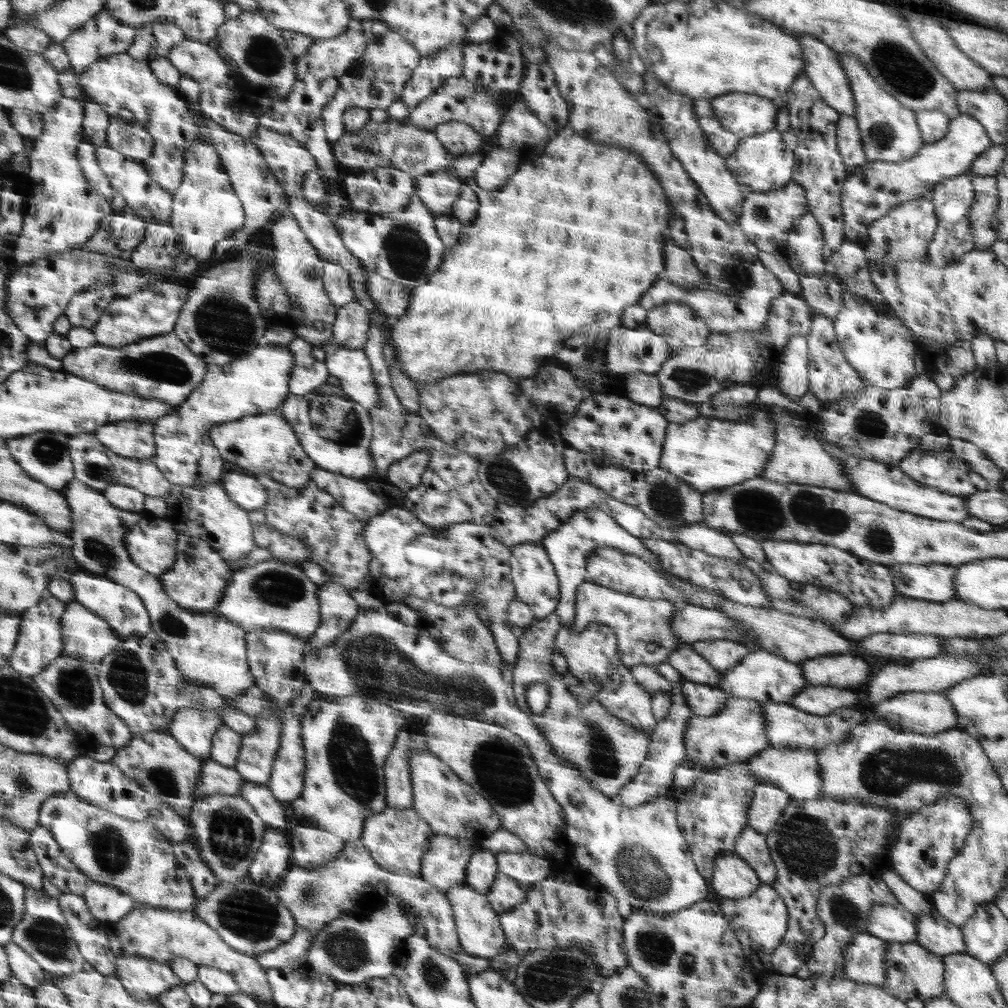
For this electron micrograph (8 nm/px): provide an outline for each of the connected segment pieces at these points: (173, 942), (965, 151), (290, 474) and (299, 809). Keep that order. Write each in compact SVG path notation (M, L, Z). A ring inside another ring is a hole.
M143 905L130 911L124 918L109 924L114 930L108 930L112 952L116 957L133 956L152 958L158 962L168 963L174 958L188 958L197 965L216 966L220 970L229 972L239 987L252 998L260 999L266 1006L274 1006L272 986L267 978L267 971L260 968L260 962L252 955L237 951L224 942L207 922L197 916L193 910L168 910L162 907Z
M969 114L951 119L948 132L936 142L925 145L912 158L900 162L868 161L860 170L847 176L841 191L843 232L846 241L864 245L867 228L900 204L920 199L930 187L944 179L964 175L971 164L993 145L985 128Z
M278 409L218 424L210 430L210 437L224 461L228 460L244 468L246 472L254 472L254 475L267 474L286 486L306 486L311 481L311 473L317 467L303 449L296 430L288 423L286 415Z
M318 692L317 696L302 714L304 788L301 796L290 801L290 808L300 822L331 831L345 840L358 841L366 818L388 808L383 766L407 717L386 703L378 704L358 696L334 697Z

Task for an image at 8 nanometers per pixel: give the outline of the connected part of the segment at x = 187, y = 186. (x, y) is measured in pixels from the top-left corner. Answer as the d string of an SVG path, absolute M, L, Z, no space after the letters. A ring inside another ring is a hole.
M205 142L202 144L192 144L188 146L188 150L184 152L184 158L188 158L188 166L184 170L184 186L180 186L178 192L174 194L174 212L171 214L171 225L180 232L180 240L184 252L196 260L208 260L212 256L214 244L224 240L228 242L228 236L232 230L238 230L244 224L244 210L242 210L242 202L236 198L234 190L230 188L231 176L228 175L227 168L222 163L222 157L218 153L218 147L214 142Z

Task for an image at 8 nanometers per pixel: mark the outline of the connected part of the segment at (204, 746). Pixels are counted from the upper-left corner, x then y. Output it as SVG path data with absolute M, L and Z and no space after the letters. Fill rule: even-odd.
M180 709L173 724L165 730L196 757L211 758L211 742L225 726L219 710Z

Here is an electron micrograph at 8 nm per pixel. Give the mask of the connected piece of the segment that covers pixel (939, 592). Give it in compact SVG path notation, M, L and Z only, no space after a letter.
M888 565L897 598L920 598L930 602L954 599L952 565Z

